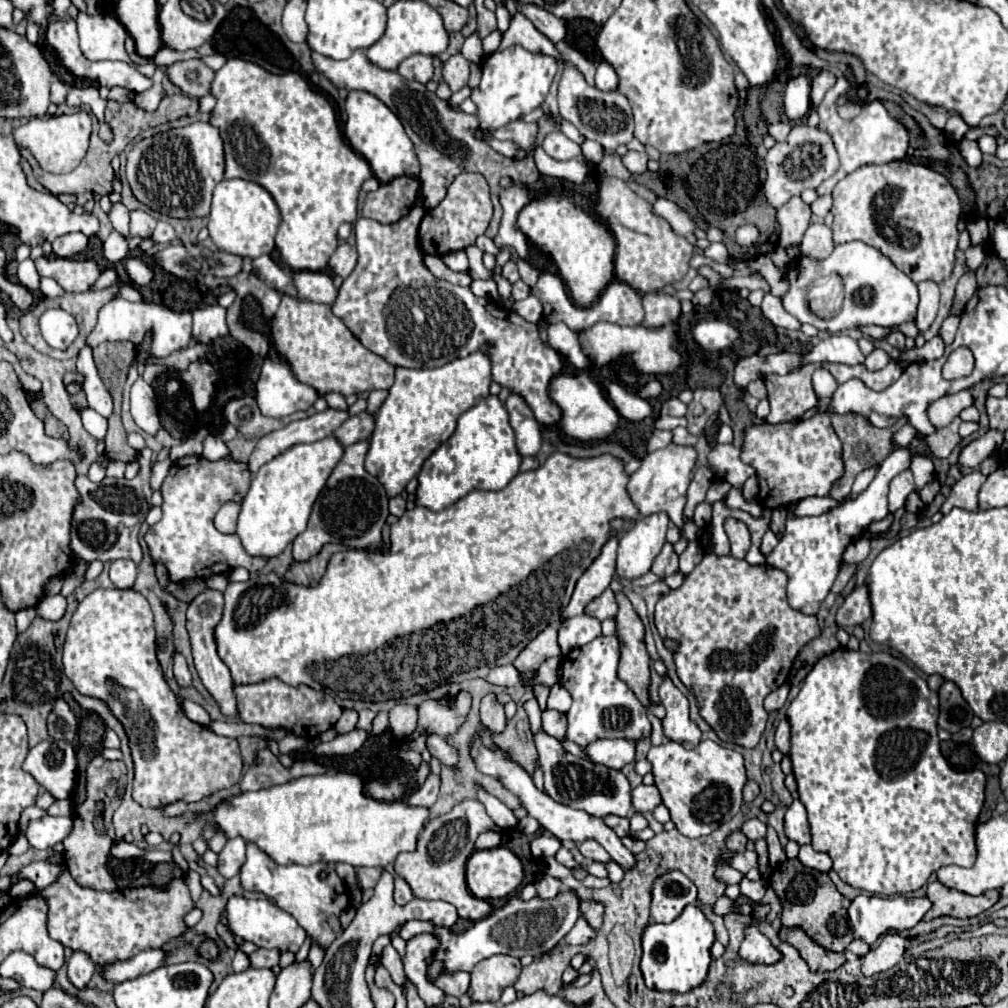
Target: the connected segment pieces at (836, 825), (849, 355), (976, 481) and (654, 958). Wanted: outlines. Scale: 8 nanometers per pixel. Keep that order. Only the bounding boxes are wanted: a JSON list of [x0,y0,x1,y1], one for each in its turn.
[[786,648,986,894],[794,336,864,370],[942,470,986,514],[642,904,714,992]]

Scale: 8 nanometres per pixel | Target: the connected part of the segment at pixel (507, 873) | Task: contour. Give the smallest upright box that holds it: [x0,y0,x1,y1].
[466,848,522,898]

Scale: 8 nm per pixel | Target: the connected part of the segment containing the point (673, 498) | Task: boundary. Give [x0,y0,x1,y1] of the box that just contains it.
[626,444,696,532]

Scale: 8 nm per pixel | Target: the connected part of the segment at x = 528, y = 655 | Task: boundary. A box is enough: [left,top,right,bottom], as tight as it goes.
[514,624,562,672]

